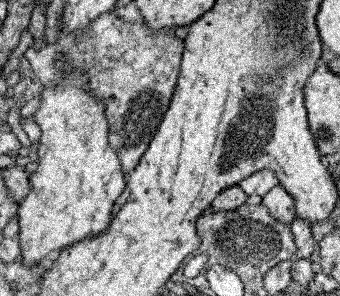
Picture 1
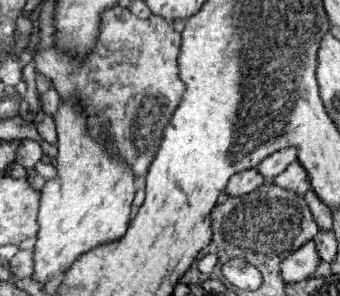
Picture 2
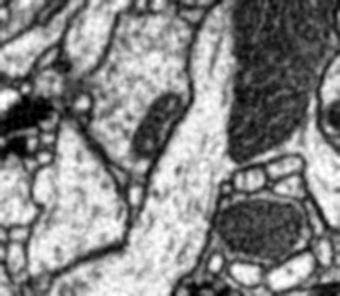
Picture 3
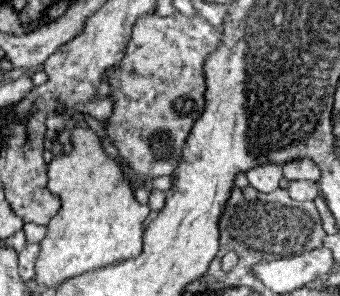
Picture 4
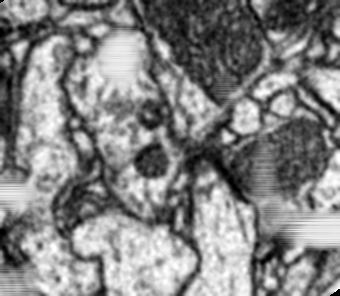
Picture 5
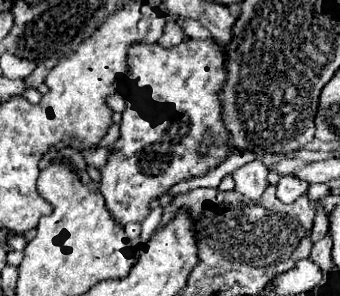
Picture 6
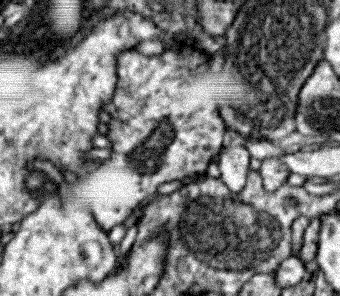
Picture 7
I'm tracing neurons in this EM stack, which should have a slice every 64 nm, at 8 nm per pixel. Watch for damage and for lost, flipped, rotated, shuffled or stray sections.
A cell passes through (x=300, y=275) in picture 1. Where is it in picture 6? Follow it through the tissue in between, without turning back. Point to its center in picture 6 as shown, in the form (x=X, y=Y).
(x=322, y=253)

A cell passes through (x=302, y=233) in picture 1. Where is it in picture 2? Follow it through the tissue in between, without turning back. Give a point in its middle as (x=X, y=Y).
(x=323, y=215)

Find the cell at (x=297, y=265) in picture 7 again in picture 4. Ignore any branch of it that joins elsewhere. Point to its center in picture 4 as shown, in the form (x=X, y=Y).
(x=286, y=276)

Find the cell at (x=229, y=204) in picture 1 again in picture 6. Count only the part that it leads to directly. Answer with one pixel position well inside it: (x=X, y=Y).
(x=252, y=180)

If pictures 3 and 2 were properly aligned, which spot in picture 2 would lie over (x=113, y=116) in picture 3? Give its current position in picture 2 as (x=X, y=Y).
(x=106, y=119)

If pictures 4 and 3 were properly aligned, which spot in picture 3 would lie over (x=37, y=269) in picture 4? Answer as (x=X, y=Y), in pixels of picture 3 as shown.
(x=23, y=269)

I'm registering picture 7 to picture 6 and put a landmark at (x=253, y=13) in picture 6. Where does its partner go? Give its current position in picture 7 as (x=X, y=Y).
(x=243, y=15)

